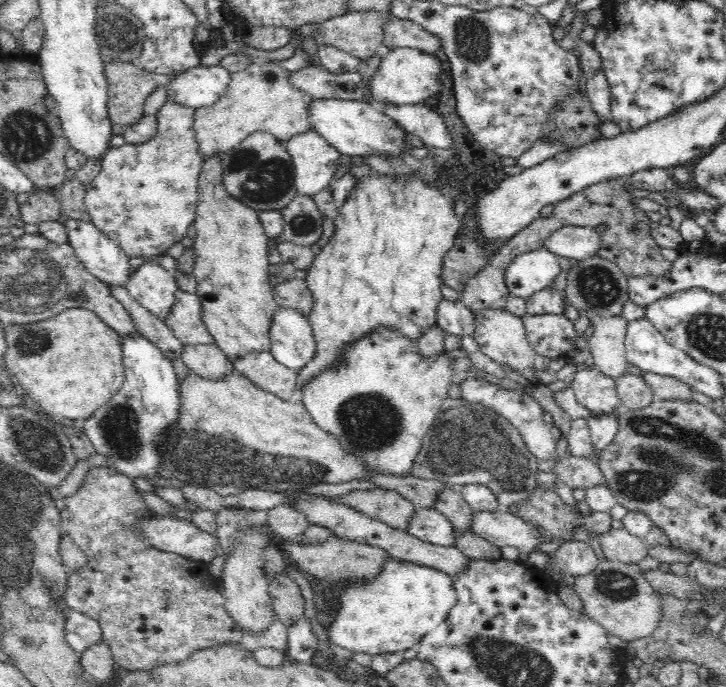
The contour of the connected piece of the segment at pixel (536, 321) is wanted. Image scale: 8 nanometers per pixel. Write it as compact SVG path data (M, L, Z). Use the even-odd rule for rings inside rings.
M564 314L552 316L524 316L524 326L528 334L528 342L538 356L548 356L550 360L566 358L568 352L576 350L578 332L572 320Z

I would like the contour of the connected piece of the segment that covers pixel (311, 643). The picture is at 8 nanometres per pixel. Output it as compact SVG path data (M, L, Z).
M298 620L298 624L290 626L288 634L288 658L302 664L312 664L312 654L318 650L318 638L312 634L310 624Z

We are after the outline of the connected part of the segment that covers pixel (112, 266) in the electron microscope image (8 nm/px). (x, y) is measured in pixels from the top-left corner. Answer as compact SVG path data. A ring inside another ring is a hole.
M66 218L66 220L60 220L60 224L68 234L68 244L74 248L76 258L86 266L88 272L92 272L106 286L110 286L110 284L126 286L128 284L128 278L132 276L132 268L128 266L130 256L126 256L126 252L118 244L114 244L106 234L102 234L96 226L92 226L92 222Z

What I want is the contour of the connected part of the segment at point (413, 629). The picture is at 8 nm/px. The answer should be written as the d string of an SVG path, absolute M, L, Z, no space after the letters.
M392 558L384 562L384 568L376 574L376 578L350 580L348 584L334 582L332 586L322 590L322 596L328 610L320 622L322 622L322 628L326 630L328 642L340 648L348 648L352 654L364 652L370 656L388 654L388 652L406 652L414 644L422 642L426 632L446 624L452 608L458 604L456 590L452 588L452 578L446 572L438 572L436 568L426 568L406 560L396 562Z

